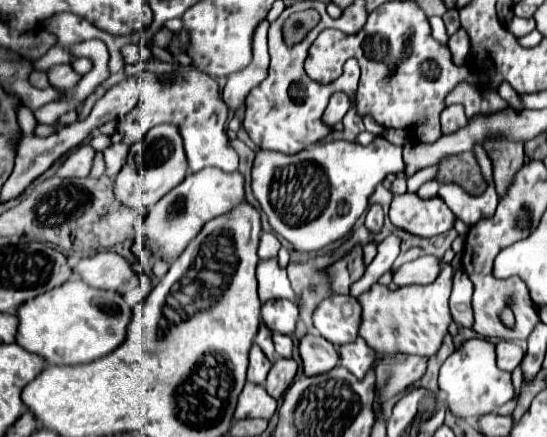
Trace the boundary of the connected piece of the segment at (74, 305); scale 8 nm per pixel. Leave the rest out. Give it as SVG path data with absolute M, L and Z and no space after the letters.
M71 279L25 301L17 309L17 317L17 345L43 357L49 365L79 365L109 355L125 341L131 309L119 293L93 289L81 279Z

